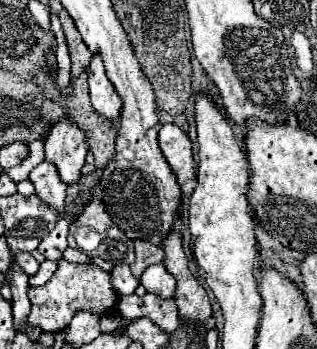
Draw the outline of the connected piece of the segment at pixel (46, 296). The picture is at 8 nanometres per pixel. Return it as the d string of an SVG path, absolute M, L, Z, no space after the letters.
M59 260L59 268L53 278L37 288L27 290L31 300L29 324L39 326L45 332L65 330L77 310L89 310L99 316L109 312L117 312L117 294L111 288L111 274L101 270L95 264L71 264L67 260Z

